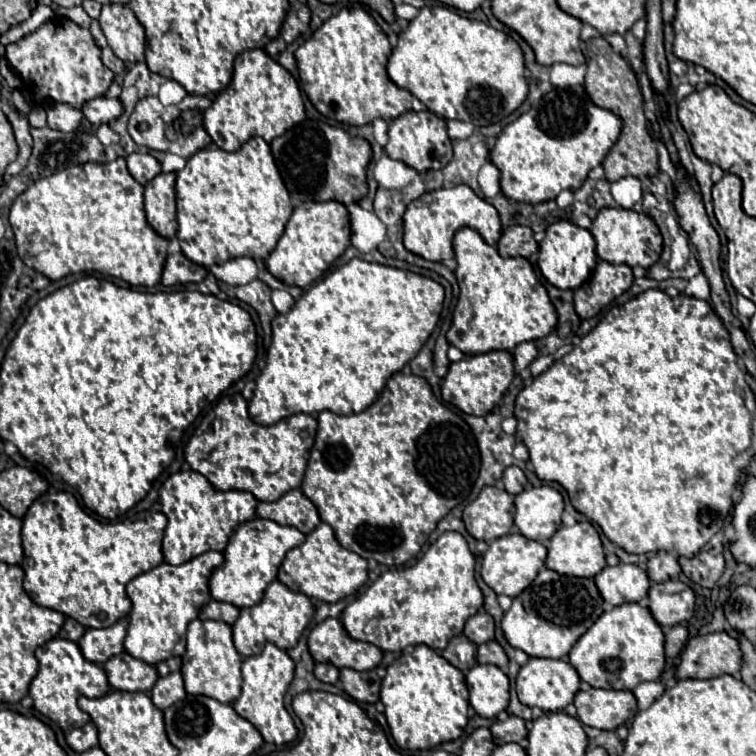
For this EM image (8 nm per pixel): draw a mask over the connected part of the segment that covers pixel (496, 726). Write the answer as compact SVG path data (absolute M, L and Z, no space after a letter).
M509 716L505 720L495 720L491 726L493 732L493 742L495 744L507 744L507 742L517 742L523 744L527 740L527 728L525 720L519 716Z

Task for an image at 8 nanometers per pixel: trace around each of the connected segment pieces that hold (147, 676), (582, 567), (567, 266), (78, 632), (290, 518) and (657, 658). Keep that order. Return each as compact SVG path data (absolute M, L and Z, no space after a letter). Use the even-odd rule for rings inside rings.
M127 652L113 656L105 664L105 670L109 676L109 684L115 690L123 692L149 692L153 688L153 682L157 682L159 678L155 666L137 660Z
M564 510L561 526L549 542L547 566L565 576L579 576L579 578L597 576L605 566L605 554L603 554L603 544L595 526L588 521L577 522L572 514Z
M557 220L547 228L545 240L539 244L539 260L537 266L541 274L557 288L577 288L589 274L593 274L597 266L597 254L595 254L595 238L589 230L579 228L577 224L571 224L569 220Z
M67 618L65 620L65 624L63 624L63 628L61 628L61 632L59 632L59 636L61 638L67 638L67 640L73 640L73 642L77 642L83 634L85 634L85 626L81 626L77 620L73 620L73 618Z
M291 490L275 502L259 502L257 516L297 526L303 534L309 534L321 522L315 504L301 490Z
M625 602L597 618L571 648L569 662L579 672L581 680L589 682L593 688L633 690L637 684L661 676L665 668L665 634L649 608Z

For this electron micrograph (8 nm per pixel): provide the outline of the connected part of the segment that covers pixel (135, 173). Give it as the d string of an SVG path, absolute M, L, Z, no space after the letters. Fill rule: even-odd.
M133 152L133 154L129 154L127 156L127 166L129 166L131 176L139 184L151 182L161 172L161 164L149 152Z

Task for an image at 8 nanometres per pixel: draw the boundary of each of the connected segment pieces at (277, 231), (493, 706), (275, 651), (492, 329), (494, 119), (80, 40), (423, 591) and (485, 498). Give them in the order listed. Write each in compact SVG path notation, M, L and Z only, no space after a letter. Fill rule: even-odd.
M251 138L237 152L225 152L221 148L205 148L187 160L187 166L177 172L177 240L183 254L201 266L213 266L227 258L267 258L277 246L279 236L291 218L293 206L289 192L281 182L281 174L275 166L269 144L263 138Z
M477 664L467 674L469 702L483 718L495 718L509 706L509 678L493 664Z
M265 644L261 654L243 660L241 672L243 672L243 688L241 696L233 702L235 712L245 720L249 720L263 734L265 742L281 746L295 740L297 728L283 704L283 696L289 688L289 682L293 680L293 660L289 658L289 654L273 644Z
M461 228L453 238L453 250L457 258L457 282L459 282L459 302L453 312L453 324L447 332L449 344L457 346L463 354L485 354L491 350L513 350L517 344L527 340L537 340L555 330L557 310L549 302L549 294L545 286L539 282L535 268L523 256L517 258L501 258L495 246L489 246L481 234L473 228Z
M425 6L419 16L409 22L407 30L399 34L399 42L393 48L387 64L389 78L399 86L417 96L431 112L441 118L471 122L473 126L489 126L497 124L515 112L529 94L527 78L525 78L525 58L521 46L501 30L493 26L459 16L447 6Z
M59 16L59 22L49 20L33 34L9 44L5 58L19 74L23 82L23 94L35 104L53 100L67 102L81 110L83 102L103 96L113 82L113 72L101 62L101 48L95 44L89 28L81 28L63 16Z
M445 532L437 538L437 542L429 546L429 550L413 566L391 568L385 574L381 574L367 588L367 592L361 592L343 610L341 622L351 638L375 644L381 650L399 652L415 644L427 644L435 650L443 650L453 636L463 632L467 618L477 614L479 608L483 608L483 592L475 580L475 556L469 550L467 540L459 532Z
M485 486L481 494L465 506L463 522L471 536L491 542L505 536L513 526L513 496L497 486Z

